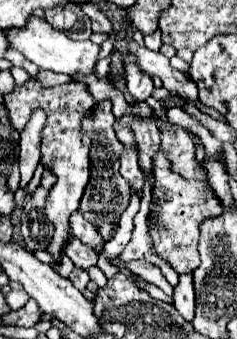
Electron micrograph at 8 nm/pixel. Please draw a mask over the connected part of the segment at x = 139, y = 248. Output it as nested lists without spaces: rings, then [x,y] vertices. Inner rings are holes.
[[[145,176],[145,186],[143,186],[143,198],[141,198],[141,210],[137,212],[135,216],[135,230],[133,230],[133,238],[131,242],[125,246],[125,250],[121,252],[119,260],[121,262],[133,262],[133,260],[145,260],[145,262],[151,262],[155,264],[163,276],[167,276],[167,282],[171,286],[177,284],[179,280],[179,274],[173,272],[169,268],[169,264],[165,264],[157,252],[153,252],[153,240],[149,240],[149,226],[147,226],[147,216],[149,216],[149,208],[151,208],[151,184],[149,184],[149,178]]]

